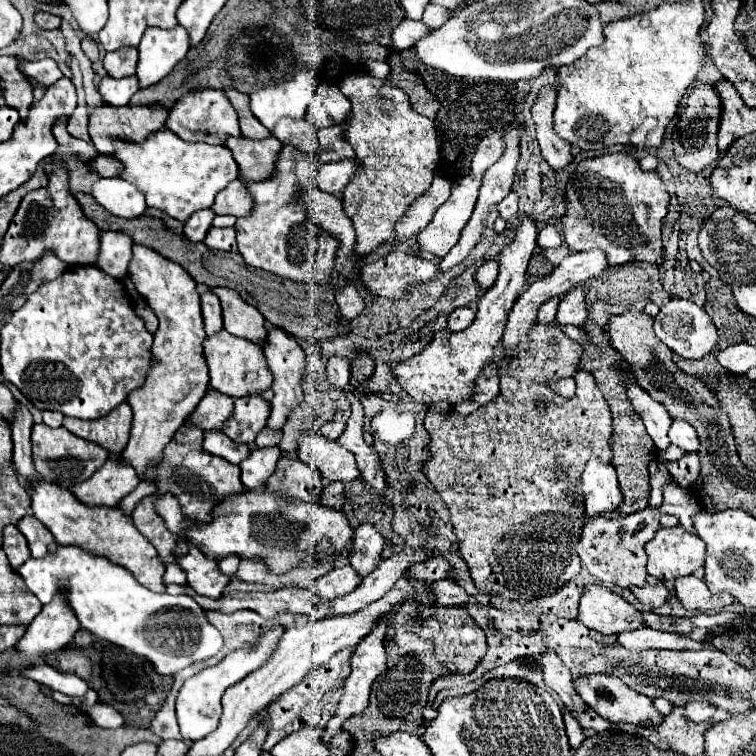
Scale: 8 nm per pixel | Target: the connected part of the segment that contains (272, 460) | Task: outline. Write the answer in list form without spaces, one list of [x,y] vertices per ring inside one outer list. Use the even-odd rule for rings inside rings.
[[[263,447],[253,449],[251,455],[241,463],[241,481],[247,491],[263,489],[267,485],[267,479],[275,473],[275,465],[281,457],[279,447]]]

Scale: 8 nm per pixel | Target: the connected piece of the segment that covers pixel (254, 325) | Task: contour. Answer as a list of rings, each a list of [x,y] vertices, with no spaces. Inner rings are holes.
[[[211,287],[209,291],[215,291],[215,295],[221,301],[223,307],[223,321],[225,321],[225,329],[231,335],[237,337],[245,337],[253,343],[263,343],[265,341],[265,319],[261,317],[261,313],[257,313],[255,307],[249,307],[241,295],[229,291],[229,289],[221,289],[221,287]]]

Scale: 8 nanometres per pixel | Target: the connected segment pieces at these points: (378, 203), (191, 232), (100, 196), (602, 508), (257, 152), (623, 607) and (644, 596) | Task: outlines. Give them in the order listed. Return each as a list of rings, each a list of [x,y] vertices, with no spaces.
[[[359,71],[347,75],[341,81],[339,89],[353,105],[353,115],[347,121],[345,137],[355,149],[357,161],[363,163],[363,169],[359,169],[351,185],[343,189],[343,199],[345,199],[343,209],[355,227],[355,237],[357,237],[355,255],[365,257],[373,249],[395,237],[395,223],[401,221],[407,209],[411,207],[411,203],[417,201],[429,189],[433,181],[433,169],[437,167],[439,161],[439,143],[435,133],[435,121],[413,111],[413,107],[409,107],[409,97],[399,87],[391,85],[387,79],[375,79]]]
[[[211,209],[195,211],[195,213],[187,219],[185,229],[183,229],[183,233],[187,235],[187,239],[189,239],[189,241],[193,241],[193,243],[203,241],[203,239],[205,239],[205,235],[207,235],[207,231],[209,231],[209,227],[211,227],[213,217],[215,217],[215,213],[213,213]]]
[[[99,179],[93,183],[91,195],[117,217],[139,217],[147,209],[143,193],[123,179]]]
[[[591,459],[583,471],[583,493],[585,493],[585,511],[589,517],[605,515],[613,517],[621,505],[621,489],[617,483],[617,473],[613,467]]]
[[[239,135],[237,139],[229,139],[227,147],[233,151],[239,175],[249,181],[261,181],[273,175],[281,143],[275,135],[269,135],[269,139],[245,139]]]
[[[587,585],[581,591],[577,621],[603,635],[633,631],[643,625],[641,613],[603,585]]]
[[[663,583],[645,585],[645,587],[633,587],[631,591],[633,591],[635,597],[637,597],[643,605],[647,605],[649,609],[663,605],[665,599],[667,599],[667,595],[669,595],[669,589],[667,589]]]

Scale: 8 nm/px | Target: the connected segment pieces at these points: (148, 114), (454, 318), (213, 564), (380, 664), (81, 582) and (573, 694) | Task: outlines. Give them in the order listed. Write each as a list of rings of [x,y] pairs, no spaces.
[[[103,103],[91,109],[89,135],[101,155],[111,155],[109,137],[143,141],[151,131],[163,129],[167,117],[165,107],[107,107]]]
[[[459,307],[449,315],[449,329],[451,331],[463,331],[465,327],[469,327],[475,319],[475,311],[469,307]]]
[[[189,543],[187,555],[177,559],[177,565],[187,573],[187,585],[205,597],[219,599],[225,585],[231,581],[229,575],[221,573],[219,559],[207,557],[195,543]]]
[[[387,615],[385,619],[381,619],[381,623],[377,623],[377,627],[373,627],[373,631],[369,635],[365,635],[365,639],[361,639],[361,643],[355,647],[355,653],[351,657],[351,675],[347,677],[345,693],[343,693],[339,705],[337,705],[335,715],[327,723],[327,733],[323,737],[325,743],[329,743],[329,739],[341,729],[341,723],[347,717],[351,717],[355,713],[361,713],[367,707],[367,703],[369,703],[369,691],[371,691],[373,681],[387,669],[387,665],[385,665],[385,635],[387,635],[387,629],[389,629],[389,619],[391,619],[391,615]]]
[[[55,543],[49,555],[27,559],[17,573],[43,605],[47,605],[57,593],[65,595],[83,629],[99,639],[147,657],[161,675],[175,675],[179,669],[195,661],[217,655],[223,647],[221,633],[207,621],[203,609],[193,597],[153,593],[147,587],[141,587],[131,571],[117,567],[103,555],[93,557],[91,551],[81,551],[73,545],[61,547]]]
[[[545,651],[545,655],[541,655],[539,663],[543,665],[543,681],[547,683],[547,687],[557,691],[561,701],[569,709],[583,711],[587,705],[577,697],[577,691],[573,689],[573,677],[569,675],[569,667],[565,667],[565,663],[561,663],[559,655],[555,651]]]

